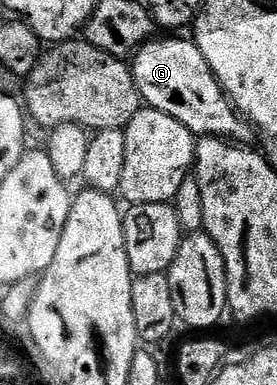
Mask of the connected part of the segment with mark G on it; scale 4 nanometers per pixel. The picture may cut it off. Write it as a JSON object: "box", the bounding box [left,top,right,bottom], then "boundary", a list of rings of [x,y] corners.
{"box":[132,36,250,144],"boundary":[[[181,36],[165,37],[169,38],[162,42],[146,41],[132,55],[133,83],[141,94],[142,103],[175,117],[194,136],[214,135],[237,144],[247,141],[250,123],[243,120],[233,103],[225,97],[225,91],[217,83],[203,52],[199,52],[196,41],[184,42],[177,38]]]}

